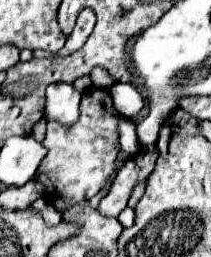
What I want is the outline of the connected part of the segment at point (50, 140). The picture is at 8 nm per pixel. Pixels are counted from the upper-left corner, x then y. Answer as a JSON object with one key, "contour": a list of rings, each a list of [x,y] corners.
{"contour":[[[87,88],[81,98],[81,118],[75,128],[63,124],[47,122],[47,134],[43,146],[49,150],[43,158],[43,164],[35,172],[37,182],[45,186],[43,196],[59,212],[63,208],[75,206],[83,200],[93,198],[103,188],[109,188],[107,180],[117,170],[119,156],[119,124],[123,116],[115,110],[109,90],[105,88]]]}

